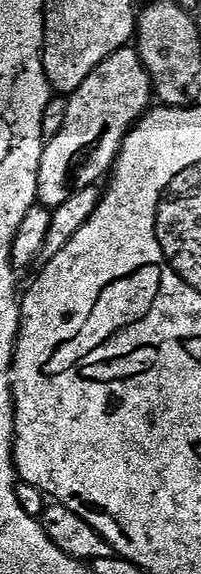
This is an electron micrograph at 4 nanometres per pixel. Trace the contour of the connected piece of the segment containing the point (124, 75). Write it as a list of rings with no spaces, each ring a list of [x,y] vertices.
[[[119,49],[108,60],[99,63],[91,72],[91,76],[87,76],[87,80],[83,80],[83,84],[68,95],[67,120],[59,136],[48,139],[44,143],[37,173],[37,196],[40,205],[58,208],[68,203],[69,198],[81,189],[100,183],[100,178],[104,179],[112,171],[125,138],[129,131],[145,117],[151,106],[149,98],[151,102],[153,97],[153,83],[136,49]]]

